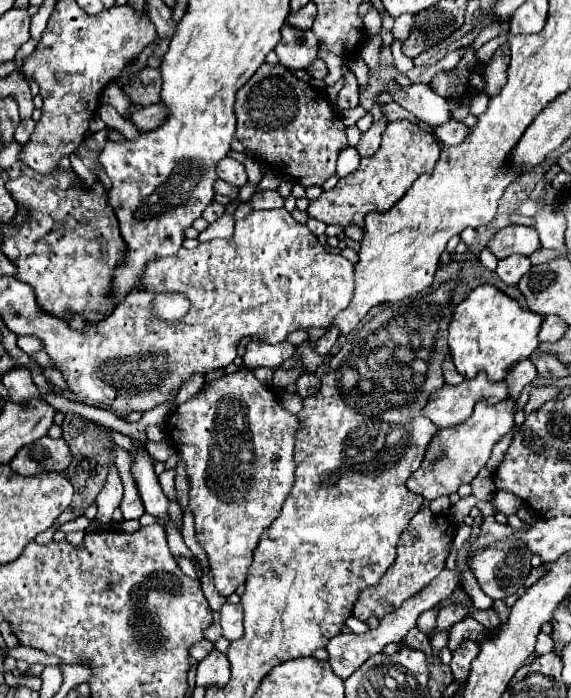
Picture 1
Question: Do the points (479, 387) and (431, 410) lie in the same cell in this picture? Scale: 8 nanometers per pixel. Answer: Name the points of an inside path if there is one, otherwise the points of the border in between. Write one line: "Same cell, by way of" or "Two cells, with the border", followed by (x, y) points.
Same cell, by way of (447, 416)

